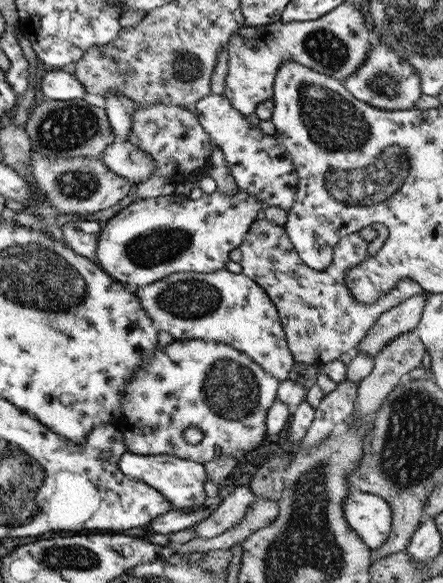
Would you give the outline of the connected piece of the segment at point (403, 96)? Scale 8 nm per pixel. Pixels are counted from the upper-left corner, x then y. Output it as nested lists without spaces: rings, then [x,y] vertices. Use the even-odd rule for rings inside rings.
[[[379,39],[371,44],[369,54],[363,60],[361,68],[357,68],[349,78],[345,78],[341,82],[345,90],[355,99],[372,108],[385,111],[414,109],[413,105],[421,97],[419,76],[415,74],[415,70],[411,66],[407,66],[407,62],[399,60],[393,49],[383,46]]]

